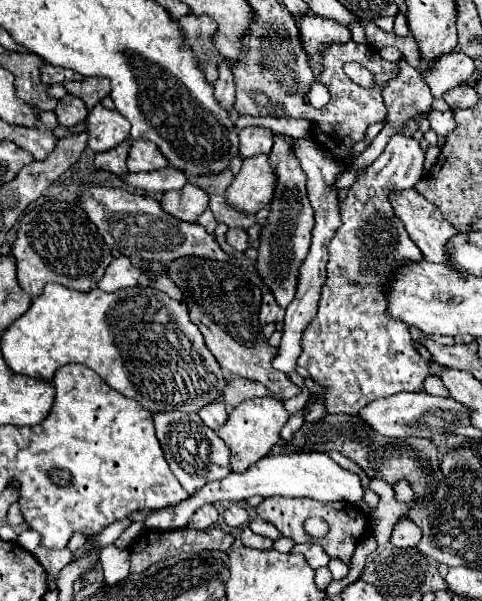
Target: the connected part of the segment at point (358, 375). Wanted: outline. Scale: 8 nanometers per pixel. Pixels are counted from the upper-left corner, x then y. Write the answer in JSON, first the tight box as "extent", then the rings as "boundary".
{"extent":[298,136,430,414],"boundary":[[[392,136],[384,152],[378,160],[362,174],[352,188],[348,190],[346,200],[340,204],[342,226],[334,234],[328,244],[328,278],[322,286],[322,296],[318,302],[318,312],[306,328],[302,336],[302,354],[298,358],[298,366],[306,368],[310,376],[326,386],[326,410],[330,414],[344,412],[344,414],[358,414],[360,408],[370,404],[376,398],[394,396],[398,392],[418,392],[422,390],[424,378],[430,374],[428,360],[424,360],[412,342],[408,332],[408,324],[402,320],[394,320],[386,314],[386,284],[394,278],[394,272],[408,262],[418,262],[422,252],[418,252],[416,244],[410,240],[408,232],[404,230],[402,220],[398,220],[394,208],[390,206],[390,194],[394,190],[404,190],[416,186],[422,178],[424,170],[424,150],[414,138],[406,136]]]}

